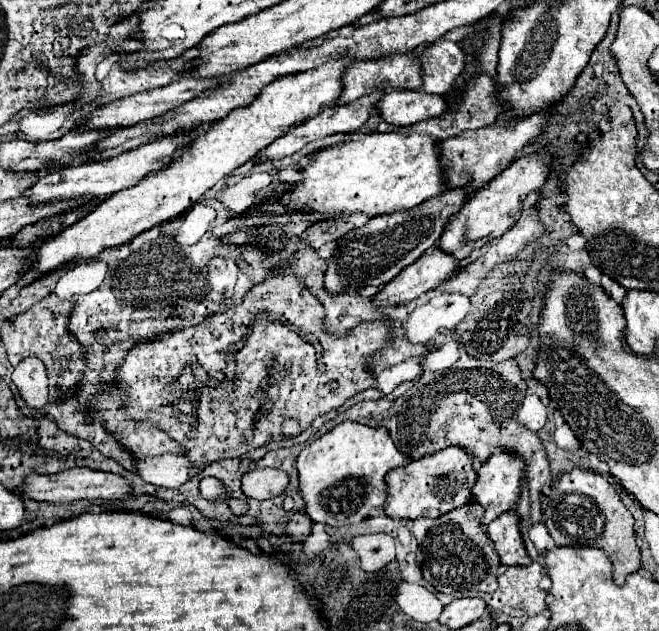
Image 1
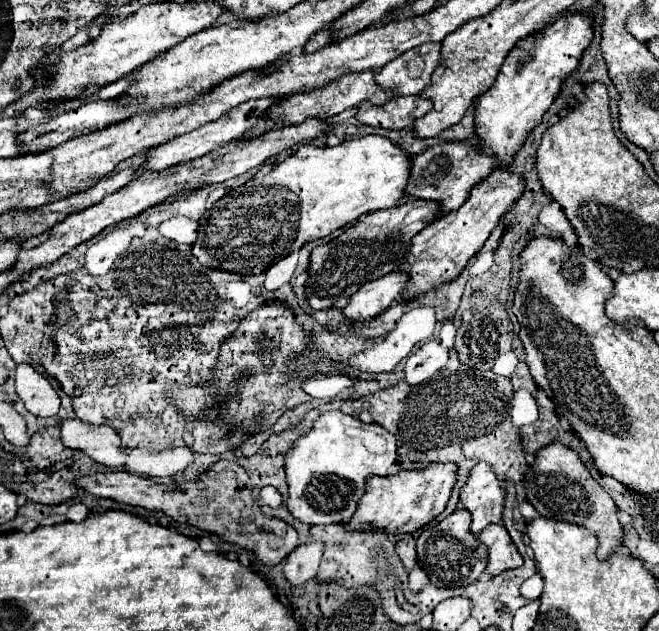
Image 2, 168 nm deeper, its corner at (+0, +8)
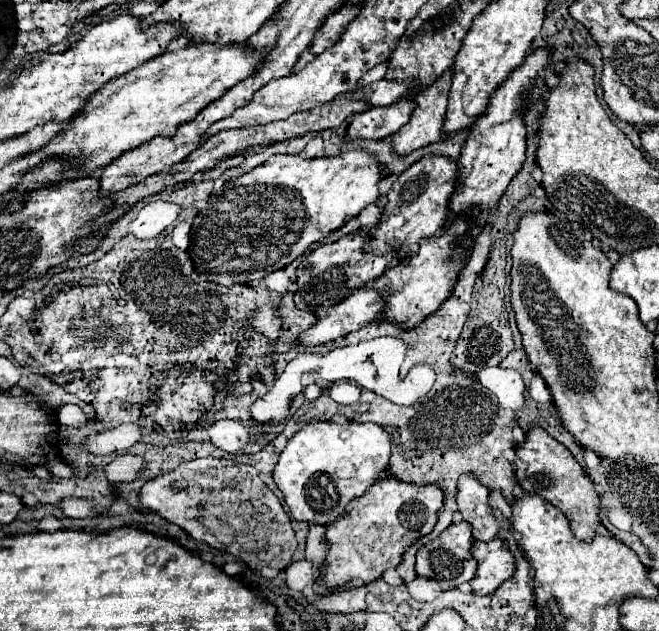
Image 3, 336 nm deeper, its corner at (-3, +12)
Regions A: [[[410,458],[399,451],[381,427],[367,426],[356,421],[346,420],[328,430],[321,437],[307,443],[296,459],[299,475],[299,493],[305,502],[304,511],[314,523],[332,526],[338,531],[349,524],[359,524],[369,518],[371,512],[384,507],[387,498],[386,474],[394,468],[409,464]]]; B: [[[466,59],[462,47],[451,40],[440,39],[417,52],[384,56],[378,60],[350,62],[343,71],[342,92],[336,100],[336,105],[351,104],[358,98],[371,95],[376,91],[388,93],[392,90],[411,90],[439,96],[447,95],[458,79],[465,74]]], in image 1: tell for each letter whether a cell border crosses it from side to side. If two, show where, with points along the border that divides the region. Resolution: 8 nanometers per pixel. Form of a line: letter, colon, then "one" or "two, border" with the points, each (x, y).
A: one
B: two, border (417, 52), (419, 71), (422, 90)

